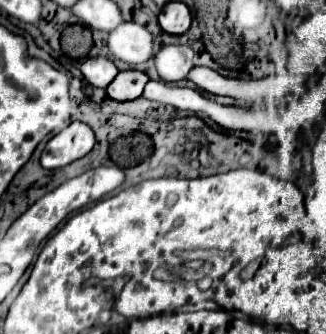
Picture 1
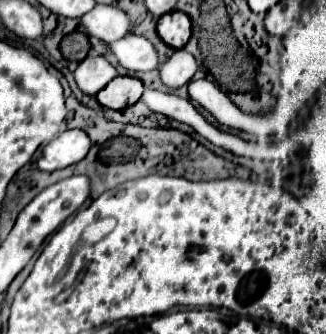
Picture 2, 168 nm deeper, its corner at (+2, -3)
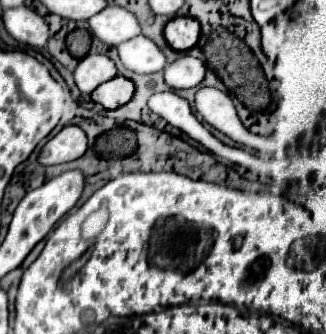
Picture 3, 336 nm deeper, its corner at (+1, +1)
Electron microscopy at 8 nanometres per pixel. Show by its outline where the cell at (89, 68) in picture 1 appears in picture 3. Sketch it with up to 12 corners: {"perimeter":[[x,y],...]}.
{"perimeter":[[104,54],[84,56],[74,70],[82,94],[116,76]]}

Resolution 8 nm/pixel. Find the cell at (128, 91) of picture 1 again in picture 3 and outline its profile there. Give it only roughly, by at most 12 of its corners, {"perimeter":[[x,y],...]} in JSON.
{"perimeter":[[116,76],[92,92],[108,110],[130,102],[134,84]]}

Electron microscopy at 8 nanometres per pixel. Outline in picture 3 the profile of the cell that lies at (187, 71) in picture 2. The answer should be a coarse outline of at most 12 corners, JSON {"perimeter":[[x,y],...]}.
{"perimeter":[[180,56],[164,68],[174,90],[198,86],[206,74],[204,62]]}

